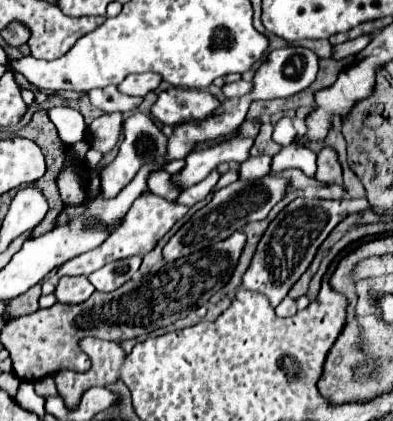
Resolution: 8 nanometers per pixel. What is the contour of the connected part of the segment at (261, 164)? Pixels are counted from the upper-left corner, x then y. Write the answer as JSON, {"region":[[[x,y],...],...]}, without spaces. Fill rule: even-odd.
{"region":[[[249,157],[243,165],[241,165],[241,179],[259,179],[263,175],[269,175],[269,167],[271,167],[271,157]]]}

